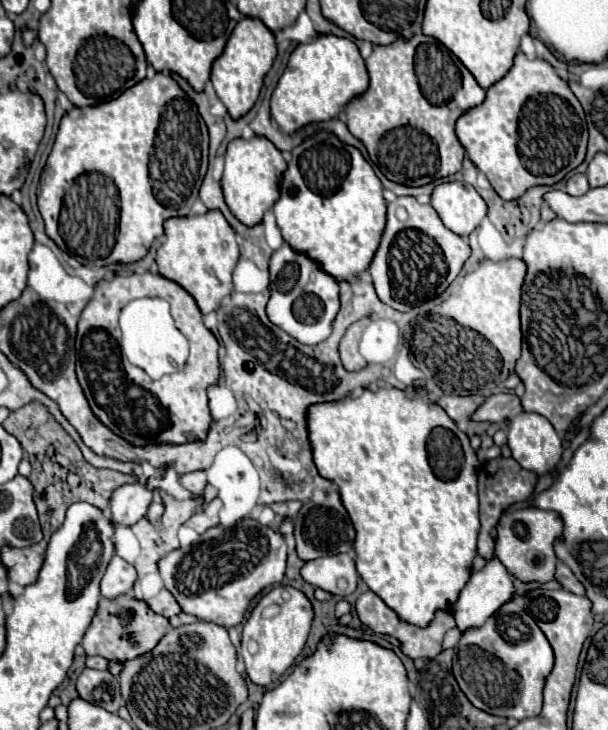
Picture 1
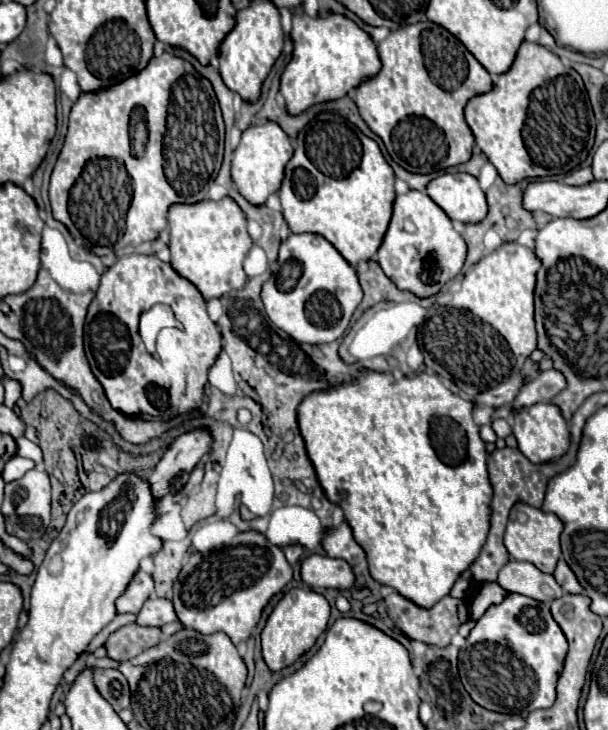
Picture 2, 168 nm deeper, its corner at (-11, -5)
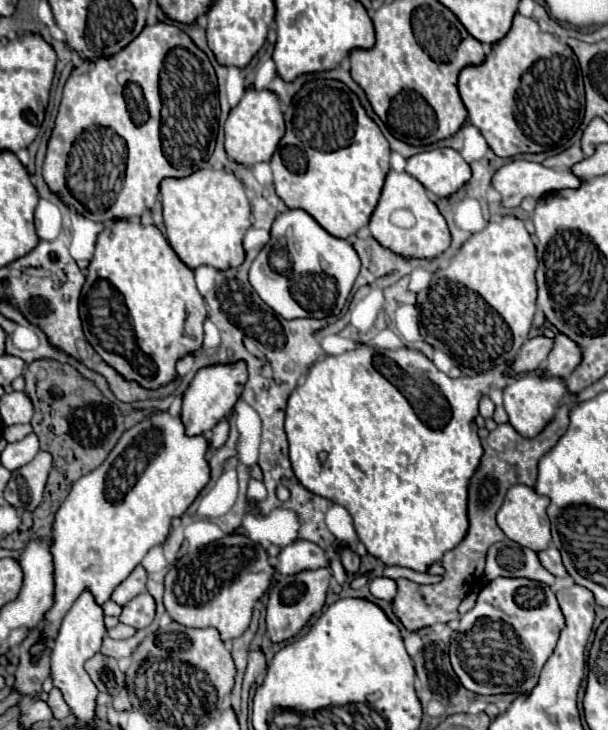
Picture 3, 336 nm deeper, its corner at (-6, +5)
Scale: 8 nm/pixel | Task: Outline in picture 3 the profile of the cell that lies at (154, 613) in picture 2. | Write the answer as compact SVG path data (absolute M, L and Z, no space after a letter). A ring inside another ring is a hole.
M147 591L139 593L127 605L123 605L123 613L119 617L121 623L131 625L135 629L147 627L153 619L155 619L155 599Z

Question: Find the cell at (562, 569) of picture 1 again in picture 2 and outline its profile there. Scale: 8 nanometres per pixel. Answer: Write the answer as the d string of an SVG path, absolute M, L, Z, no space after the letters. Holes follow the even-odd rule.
M564 559L558 561L558 565L556 565L556 569L554 569L552 575L554 575L554 579L560 583L560 587L562 587L566 593L582 593L580 583L576 581L574 573L572 573L570 567L564 563Z

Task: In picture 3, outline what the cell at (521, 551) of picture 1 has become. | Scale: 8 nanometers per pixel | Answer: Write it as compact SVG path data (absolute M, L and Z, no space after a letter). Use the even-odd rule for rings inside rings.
M513 485L507 491L505 501L503 501L503 505L501 505L499 513L497 513L497 525L501 527L501 531L511 541L515 541L515 543L519 543L523 547L529 547L535 553L539 553L539 551L547 549L547 545L551 541L551 529L549 529L551 523L549 523L547 513L545 513L547 505L549 505L547 497L537 495L531 487L527 487L527 485Z

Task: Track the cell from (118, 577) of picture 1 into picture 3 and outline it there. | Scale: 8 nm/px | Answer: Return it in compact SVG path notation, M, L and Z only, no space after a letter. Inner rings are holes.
M139 565L133 569L133 573L117 585L117 589L113 591L111 599L117 603L117 605L125 605L127 601L131 601L133 597L137 597L139 593L145 591L145 583L147 583L147 571Z

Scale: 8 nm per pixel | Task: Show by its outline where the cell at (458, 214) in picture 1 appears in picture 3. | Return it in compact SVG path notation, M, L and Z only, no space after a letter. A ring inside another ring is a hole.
M435 149L407 159L407 173L437 197L451 197L469 179L471 167L453 149Z

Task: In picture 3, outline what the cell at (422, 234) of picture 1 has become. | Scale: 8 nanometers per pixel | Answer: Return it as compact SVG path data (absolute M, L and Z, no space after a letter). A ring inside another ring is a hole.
M389 171L385 179L379 205L375 207L369 221L369 233L375 237L375 241L379 241L379 245L389 249L391 253L399 257L409 257L409 259L435 259L451 245L451 231L447 227L447 221L439 213L437 205L429 199L427 189L415 177L407 173L395 173L395 171ZM399 209L405 209L415 217L413 227L403 229L391 221L393 211L399 211Z

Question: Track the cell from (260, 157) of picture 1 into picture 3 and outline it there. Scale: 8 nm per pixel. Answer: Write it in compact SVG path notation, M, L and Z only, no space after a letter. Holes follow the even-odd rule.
M247 89L241 103L235 109L231 109L225 121L225 151L233 161L245 167L253 167L263 161L267 163L273 157L283 133L285 133L285 121L277 95L271 91Z

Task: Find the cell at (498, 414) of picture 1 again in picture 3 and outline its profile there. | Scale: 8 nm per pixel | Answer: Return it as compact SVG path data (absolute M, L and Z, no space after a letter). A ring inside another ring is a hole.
M557 333L553 341L555 341L555 345L553 345L551 353L547 355L547 361L545 361L543 369L539 371L539 375L541 377L561 377L561 379L565 379L579 365L581 353L579 353L579 347L561 333Z

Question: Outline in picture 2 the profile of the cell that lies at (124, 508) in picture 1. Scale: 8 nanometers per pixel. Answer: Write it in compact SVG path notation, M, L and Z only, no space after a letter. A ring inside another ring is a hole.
M206 427L192 429L182 433L172 441L160 463L156 465L154 473L148 477L152 491L158 499L172 491L172 479L176 475L188 475L198 461L208 453L212 445L212 435Z

